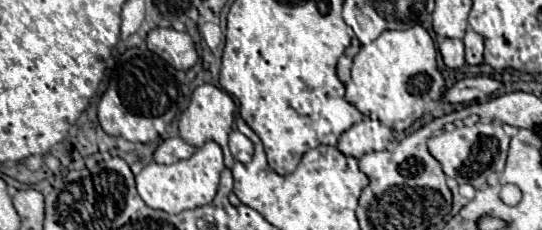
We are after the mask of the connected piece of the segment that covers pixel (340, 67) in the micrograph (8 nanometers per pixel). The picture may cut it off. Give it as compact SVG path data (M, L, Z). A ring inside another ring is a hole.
M341 56L339 58L339 62L337 62L337 76L339 76L339 80L345 84L345 82L349 82L349 70L351 70L351 58L349 56Z

